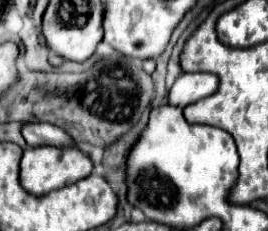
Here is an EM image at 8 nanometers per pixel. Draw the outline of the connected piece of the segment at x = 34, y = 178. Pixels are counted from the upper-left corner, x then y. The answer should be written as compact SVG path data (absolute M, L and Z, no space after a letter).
M39 146L39 148L27 148L21 158L21 176L19 182L21 186L33 194L33 196L43 196L51 190L59 190L63 186L75 184L77 180L85 178L91 174L93 162L89 156L85 156L81 150L75 148L55 148L55 146Z

